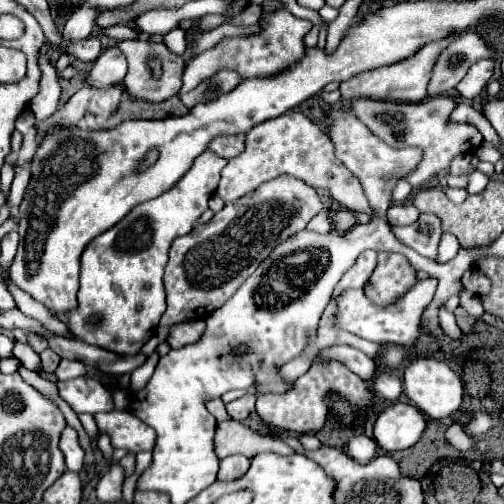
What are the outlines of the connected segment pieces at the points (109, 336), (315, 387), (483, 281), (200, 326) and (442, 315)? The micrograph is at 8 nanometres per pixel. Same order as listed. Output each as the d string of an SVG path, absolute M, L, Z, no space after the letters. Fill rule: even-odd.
M213 151L201 153L193 167L163 195L149 199L145 203L139 203L135 209L131 209L117 225L95 237L83 251L81 255L81 285L77 291L77 307L73 311L65 311L57 315L69 329L69 333L89 345L97 345L101 349L109 349L115 353L139 353L139 349L153 337L155 327L159 325L161 315L165 313L165 289L163 289L163 269L167 265L167 251L169 245L173 243L175 237L187 235L201 213L207 209L207 201L215 193L219 179L221 179L221 169L229 161L215 155ZM91 315L101 315L97 327L89 327L87 319Z
M331 361L327 365L313 365L305 375L301 375L299 379L293 381L293 387L289 391L281 393L281 395L261 395L261 397L257 397L257 413L267 425L273 425L273 427L279 427L279 429L289 429L289 431L295 431L295 433L315 433L327 421L329 407L325 403L325 397L329 393L339 393L349 403L357 405L359 415L363 413L365 405L371 399L371 391L361 377L351 373L345 365L341 365L337 361Z
M474 268L464 273L461 282L468 291L479 297L487 295L491 288L491 281Z
M199 319L199 321L185 321L185 323L177 323L169 329L169 335L167 335L167 343L171 349L181 349L189 343L195 343L199 341L201 333L205 329L205 321Z
M445 305L439 307L439 323L441 323L441 329L445 331L447 337L451 337L451 339L459 339L461 337L461 329L455 323L455 315L449 313L445 309Z

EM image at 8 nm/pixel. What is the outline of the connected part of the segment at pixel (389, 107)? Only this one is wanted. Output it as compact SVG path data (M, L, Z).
M439 95L439 97L427 97L419 103L395 103L395 101L383 101L383 99L353 99L349 103L353 115L365 123L379 139L383 139L387 145L393 145L395 149L403 147L421 147L423 159L413 169L413 173L407 173L403 179L411 183L413 189L419 189L429 177L441 173L443 169L449 169L451 161L461 155L469 141L473 139L479 129L473 123L461 123L461 125L449 125L449 113L455 107L455 101Z

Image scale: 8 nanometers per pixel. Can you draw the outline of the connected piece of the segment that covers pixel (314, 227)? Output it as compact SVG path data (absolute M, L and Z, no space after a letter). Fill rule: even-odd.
M323 211L317 213L317 215L309 221L307 229L309 229L309 231L315 231L315 233L329 233L329 231L331 231L331 221L329 221L327 213L323 213Z

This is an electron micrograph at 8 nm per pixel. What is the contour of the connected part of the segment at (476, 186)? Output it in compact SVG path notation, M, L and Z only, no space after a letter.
M473 171L469 175L469 183L467 183L467 193L469 194L479 194L489 183L489 177L483 175L481 171Z

